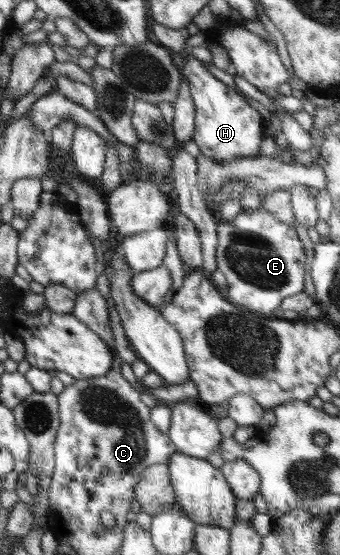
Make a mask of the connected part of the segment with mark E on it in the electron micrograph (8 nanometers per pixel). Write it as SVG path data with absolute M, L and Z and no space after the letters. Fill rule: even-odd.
M243 208L234 220L220 220L217 217L218 243L216 246L216 269L223 272L227 285L224 295L232 303L271 315L285 298L304 293L305 249L293 225L285 224L268 210Z

